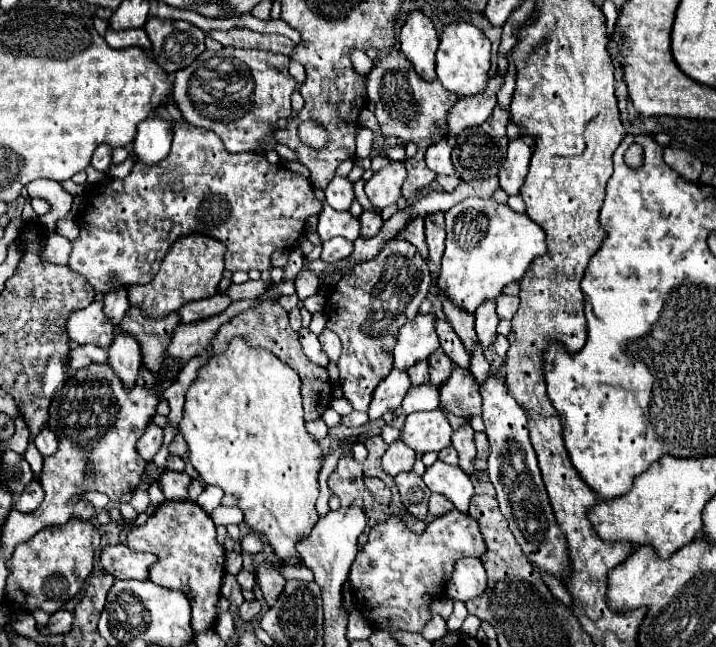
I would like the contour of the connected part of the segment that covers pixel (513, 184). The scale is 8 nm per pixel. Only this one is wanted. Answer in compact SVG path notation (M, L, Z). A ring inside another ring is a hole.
M517 137L509 141L507 159L499 169L499 185L509 193L517 195L527 175L531 161L531 137Z

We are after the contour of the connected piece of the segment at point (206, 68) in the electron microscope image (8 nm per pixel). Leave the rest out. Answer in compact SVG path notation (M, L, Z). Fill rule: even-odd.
M223 47L219 51L205 51L195 63L175 73L173 101L183 115L183 121L213 131L229 153L241 151L275 151L275 123L291 115L289 97L297 89L297 82L289 75L289 57L259 49L237 49Z

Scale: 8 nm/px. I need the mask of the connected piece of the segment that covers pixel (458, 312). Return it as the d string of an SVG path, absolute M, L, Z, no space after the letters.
M437 287L437 297L439 297L441 305L443 305L447 321L451 323L451 327L455 329L455 333L461 337L463 345L471 353L475 349L475 345L477 345L475 329L473 329L473 313L463 313L463 309L459 309L459 305L455 305L453 301L447 301L447 297L443 297L443 293L439 293L439 287Z

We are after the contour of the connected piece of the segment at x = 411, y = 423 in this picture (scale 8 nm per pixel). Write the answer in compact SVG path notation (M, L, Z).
M441 409L411 413L405 419L401 439L417 453L441 451L451 445L451 425Z

